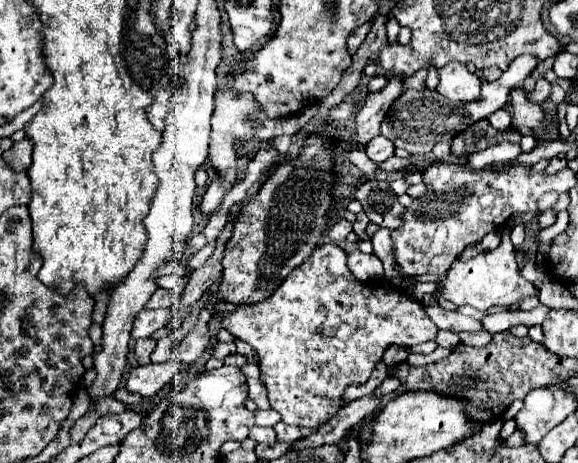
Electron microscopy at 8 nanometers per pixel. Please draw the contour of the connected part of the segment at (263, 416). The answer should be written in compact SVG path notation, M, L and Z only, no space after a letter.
M268 409L268 411L256 411L256 425L262 425L262 427L274 427L278 421L282 421L278 417L278 413L274 413L274 409Z

